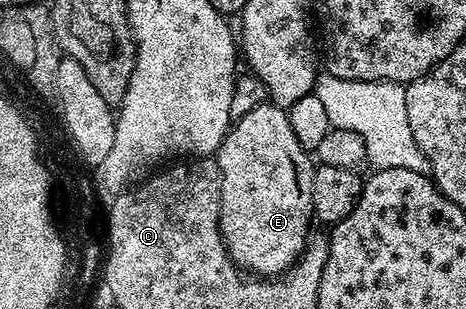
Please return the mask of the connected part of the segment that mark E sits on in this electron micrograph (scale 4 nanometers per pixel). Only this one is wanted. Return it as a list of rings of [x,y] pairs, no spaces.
[[[266,102],[250,113],[244,114],[230,127],[225,134],[225,141],[215,153],[215,159],[221,171],[221,236],[225,240],[225,249],[229,252],[230,258],[237,263],[237,267],[255,276],[262,278],[277,278],[282,272],[288,270],[294,264],[297,257],[305,250],[306,243],[311,235],[309,220],[313,216],[313,203],[311,202],[311,182],[313,181],[314,161],[310,153],[306,152],[303,146],[299,146],[299,138],[291,131],[289,113],[284,108],[277,107],[272,102]]]

